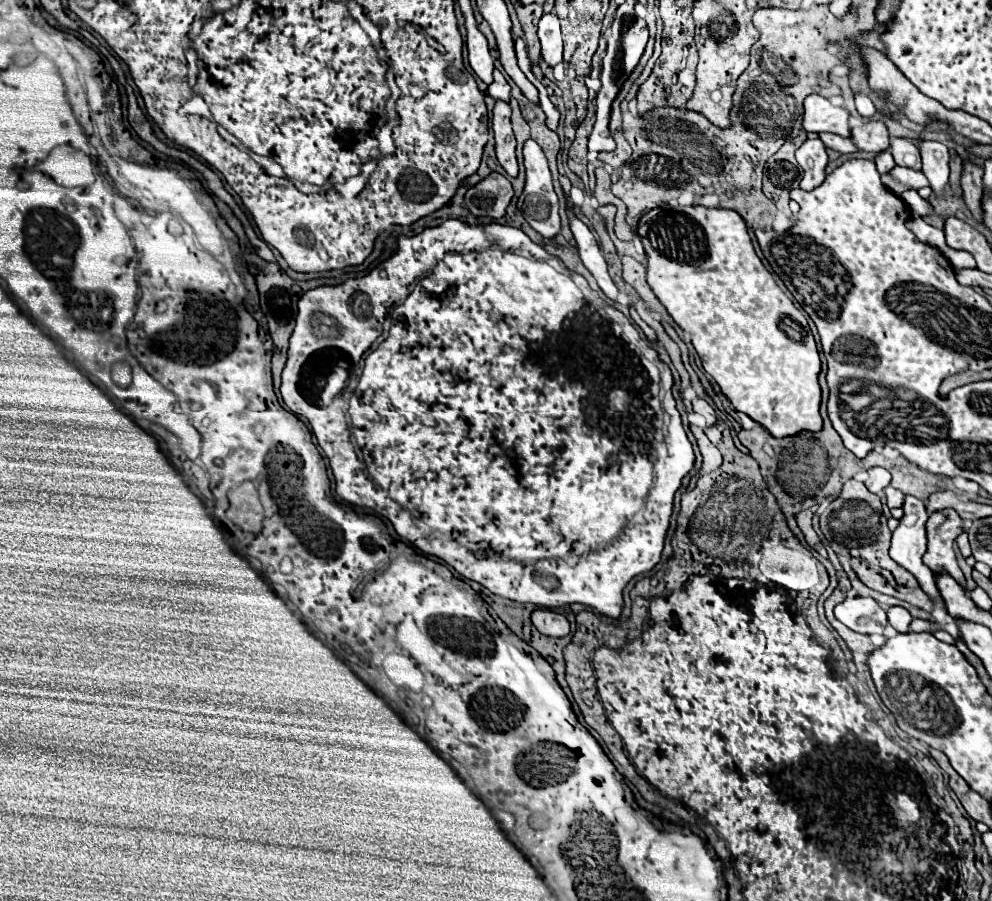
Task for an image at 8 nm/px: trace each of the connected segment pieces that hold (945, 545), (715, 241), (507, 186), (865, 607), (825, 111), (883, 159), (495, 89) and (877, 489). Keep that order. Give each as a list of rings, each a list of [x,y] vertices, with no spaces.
[[[946,508],[940,512],[930,514],[926,522],[928,532],[928,550],[924,554],[924,562],[930,566],[930,570],[940,574],[950,574],[954,580],[964,582],[964,576],[956,564],[954,556],[954,540],[962,534],[964,520],[958,516],[956,510]]]
[[[684,206],[684,208],[678,208],[678,210],[660,210],[660,208],[656,210],[654,208],[654,210],[650,210],[648,214],[642,216],[642,220],[638,224],[638,234],[640,234],[642,244],[646,248],[646,254],[648,254],[648,284],[652,286],[658,300],[666,306],[666,310],[674,318],[674,322],[690,334],[690,340],[692,340],[692,344],[694,344],[694,348],[696,348],[696,352],[702,360],[704,370],[718,382],[722,394],[732,402],[732,406],[738,412],[744,412],[752,420],[762,424],[774,438],[796,436],[804,430],[820,432],[822,430],[822,416],[820,416],[822,390],[820,390],[820,384],[818,384],[818,374],[822,370],[822,364],[820,364],[820,356],[818,356],[818,350],[816,350],[814,336],[808,328],[806,316],[794,306],[794,302],[790,298],[786,298],[786,294],[782,294],[782,290],[776,286],[772,274],[764,268],[764,264],[756,256],[742,216],[734,210],[724,210],[724,208],[702,208],[702,206]]]
[[[492,172],[488,178],[484,178],[480,184],[470,188],[466,192],[466,208],[476,218],[502,218],[506,214],[506,208],[514,196],[512,184],[506,176]]]
[[[846,598],[834,608],[836,618],[858,634],[882,634],[888,618],[872,598]]]
[[[808,96],[804,100],[804,130],[806,132],[836,132],[838,136],[850,138],[848,110],[834,106],[822,96]]]
[[[886,150],[886,152],[880,152],[876,158],[874,158],[874,162],[876,162],[876,168],[878,168],[878,172],[880,174],[886,174],[886,172],[890,172],[896,164],[894,164],[894,158],[892,158],[892,154]]]
[[[494,70],[494,82],[488,86],[488,94],[490,94],[494,100],[510,102],[510,84],[506,82],[506,78],[502,76],[500,70]]]
[[[870,468],[866,472],[866,480],[864,480],[866,488],[874,494],[880,494],[888,484],[890,484],[890,472],[884,468]]]

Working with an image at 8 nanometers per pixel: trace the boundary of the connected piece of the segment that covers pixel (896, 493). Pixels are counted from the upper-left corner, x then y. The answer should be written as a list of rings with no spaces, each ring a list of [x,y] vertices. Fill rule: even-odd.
[[[893,487],[886,488],[885,491],[886,491],[887,505],[890,509],[902,507],[905,495],[901,491]]]

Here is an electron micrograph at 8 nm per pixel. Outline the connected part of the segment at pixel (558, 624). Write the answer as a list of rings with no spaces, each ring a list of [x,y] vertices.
[[[536,608],[532,612],[532,624],[546,636],[566,636],[570,632],[570,624],[566,620],[566,616],[548,610],[548,608]]]

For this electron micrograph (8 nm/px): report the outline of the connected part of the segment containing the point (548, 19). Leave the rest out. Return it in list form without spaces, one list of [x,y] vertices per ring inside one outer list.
[[[544,14],[540,18],[538,38],[542,42],[542,58],[550,66],[562,62],[562,34],[560,34],[560,20],[556,14]]]

